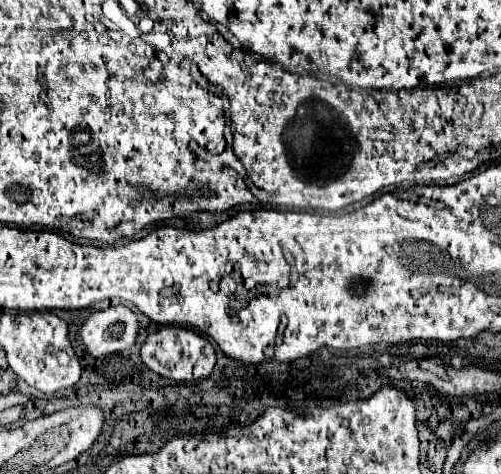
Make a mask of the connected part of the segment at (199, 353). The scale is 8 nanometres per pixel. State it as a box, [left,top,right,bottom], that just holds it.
[140,327,216,383]

